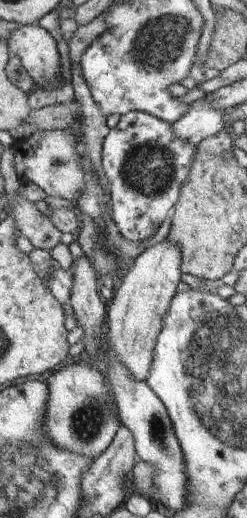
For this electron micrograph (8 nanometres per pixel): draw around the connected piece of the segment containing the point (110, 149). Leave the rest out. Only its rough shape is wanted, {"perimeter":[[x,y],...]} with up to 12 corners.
{"perimeter":[[151,113],[120,117],[103,147],[111,217],[154,237],[199,147]]}

